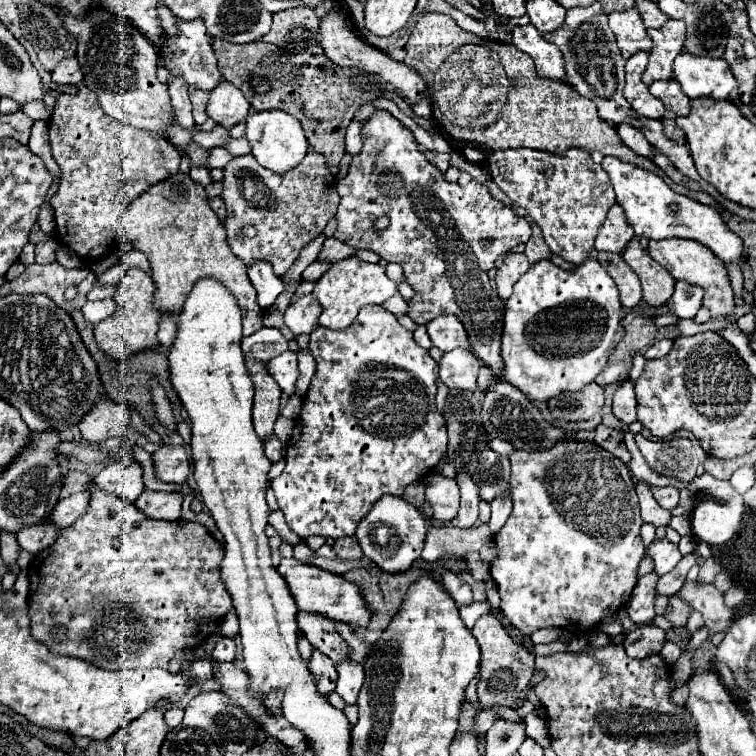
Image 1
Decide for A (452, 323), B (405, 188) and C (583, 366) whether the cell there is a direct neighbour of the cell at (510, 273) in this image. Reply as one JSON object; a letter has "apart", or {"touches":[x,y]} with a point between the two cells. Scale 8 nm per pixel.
{"A":"apart","B":{"touches":[498,296]},"C":{"touches":[516,282]}}

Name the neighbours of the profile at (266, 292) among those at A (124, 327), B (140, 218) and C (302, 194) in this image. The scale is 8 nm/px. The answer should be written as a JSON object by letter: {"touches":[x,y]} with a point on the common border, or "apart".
{"A":"apart","B":{"touches":[254,289]},"C":{"touches":[266,261]}}

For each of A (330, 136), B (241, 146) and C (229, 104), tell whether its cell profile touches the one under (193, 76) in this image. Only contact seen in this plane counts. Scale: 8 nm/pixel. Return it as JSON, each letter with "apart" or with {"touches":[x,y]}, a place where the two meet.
{"A":{"touches":[216,58]},"B":"apart","C":{"touches":[215,85]}}

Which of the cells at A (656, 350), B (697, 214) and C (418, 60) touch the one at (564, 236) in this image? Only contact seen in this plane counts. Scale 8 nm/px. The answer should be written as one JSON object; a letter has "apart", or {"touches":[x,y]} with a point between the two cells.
{"A":"apart","B":{"touches":[610,181]},"C":{"touches":[544,150]}}

